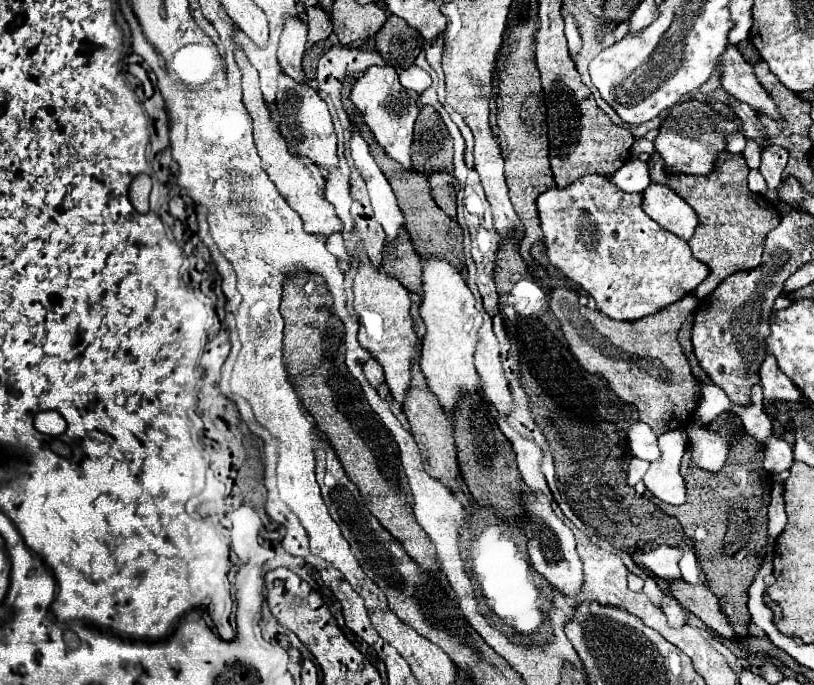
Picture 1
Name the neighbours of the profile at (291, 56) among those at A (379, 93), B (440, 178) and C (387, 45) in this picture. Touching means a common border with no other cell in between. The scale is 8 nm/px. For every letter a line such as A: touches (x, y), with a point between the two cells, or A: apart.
A: apart
B: apart
C: apart

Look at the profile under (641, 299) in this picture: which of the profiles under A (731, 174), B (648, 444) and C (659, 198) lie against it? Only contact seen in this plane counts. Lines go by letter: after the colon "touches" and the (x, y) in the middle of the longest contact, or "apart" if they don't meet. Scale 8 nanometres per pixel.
A: touches (698, 261)
B: apart
C: touches (658, 223)

